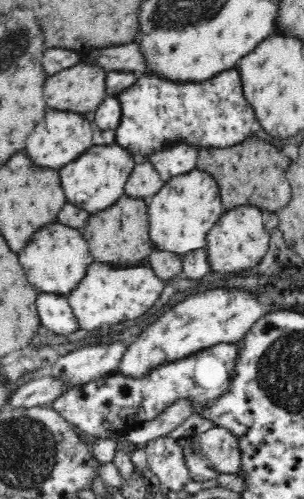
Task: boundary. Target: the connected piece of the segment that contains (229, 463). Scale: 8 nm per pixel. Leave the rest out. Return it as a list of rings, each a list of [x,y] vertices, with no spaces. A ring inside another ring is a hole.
[[[213,427],[209,430],[191,435],[193,445],[191,450],[199,452],[199,456],[203,456],[211,468],[215,468],[217,473],[237,473],[239,467],[239,440],[233,436],[227,429]]]

